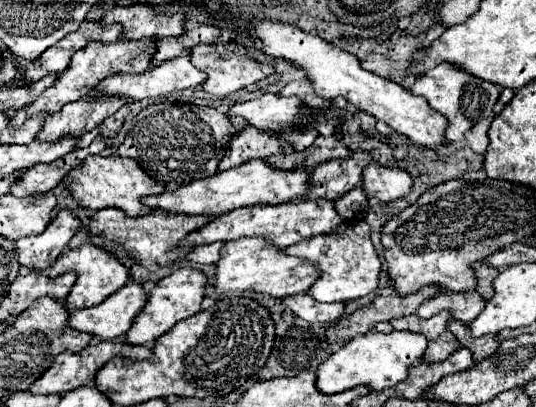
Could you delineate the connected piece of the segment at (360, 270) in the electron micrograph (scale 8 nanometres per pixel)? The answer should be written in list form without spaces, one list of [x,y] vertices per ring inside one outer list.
[[[352,220],[344,230],[336,230],[336,234],[320,234],[306,242],[298,242],[296,246],[288,246],[286,252],[300,258],[306,258],[308,254],[308,260],[322,270],[322,276],[308,290],[318,302],[350,302],[374,294],[378,288],[382,262],[370,242],[370,226],[364,220]]]

